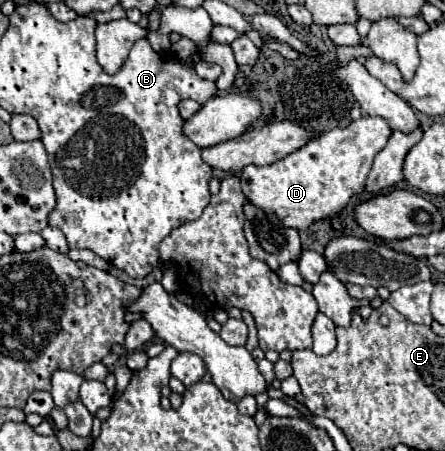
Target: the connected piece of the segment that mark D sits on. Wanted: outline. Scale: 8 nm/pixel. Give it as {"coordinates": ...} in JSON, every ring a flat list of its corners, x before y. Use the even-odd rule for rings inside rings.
{"coordinates":[[361,117,345,129,333,129,309,141,299,151,265,167,249,165,241,171,245,197,267,213,275,213,285,227,305,229,313,221,341,211,367,179,375,155,387,145,391,127,383,117]]}

